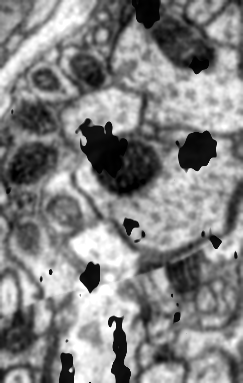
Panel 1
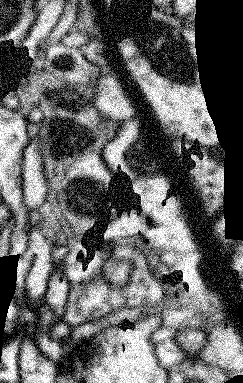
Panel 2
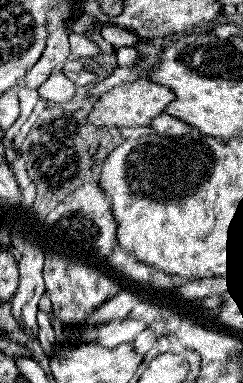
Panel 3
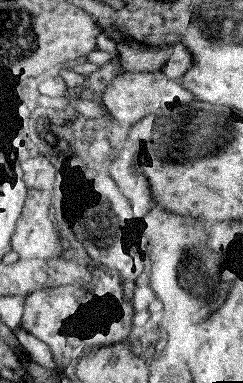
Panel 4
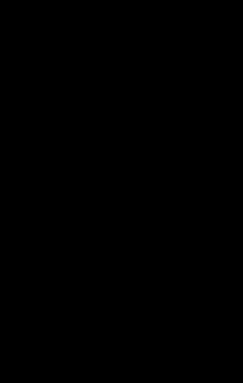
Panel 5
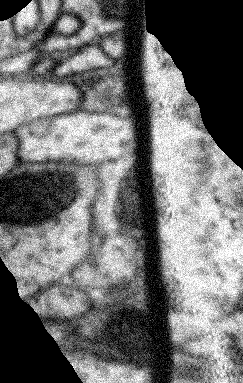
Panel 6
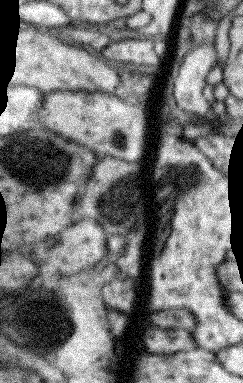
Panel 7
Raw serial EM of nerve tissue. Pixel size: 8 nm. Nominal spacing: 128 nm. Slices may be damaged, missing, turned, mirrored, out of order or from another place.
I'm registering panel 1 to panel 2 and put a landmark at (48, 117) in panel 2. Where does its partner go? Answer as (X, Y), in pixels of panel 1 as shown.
(27, 132)

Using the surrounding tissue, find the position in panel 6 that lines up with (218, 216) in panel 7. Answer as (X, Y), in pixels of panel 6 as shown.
(231, 168)

